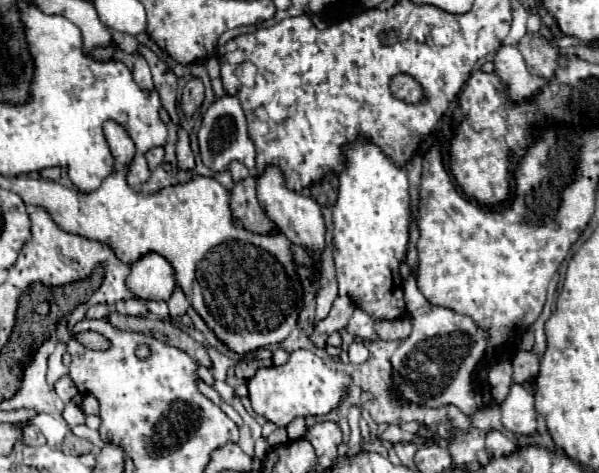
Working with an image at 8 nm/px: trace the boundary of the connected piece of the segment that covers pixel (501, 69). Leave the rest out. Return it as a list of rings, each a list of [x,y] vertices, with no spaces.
[[[502,44],[494,54],[494,72],[506,82],[510,90],[510,98],[520,102],[524,98],[534,96],[548,80],[538,78],[528,72],[522,54],[514,44]]]

